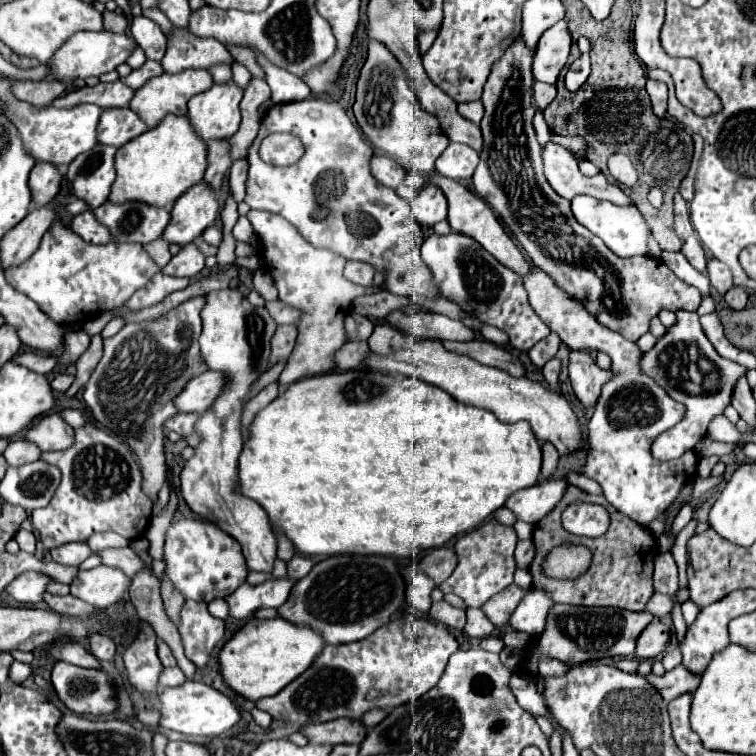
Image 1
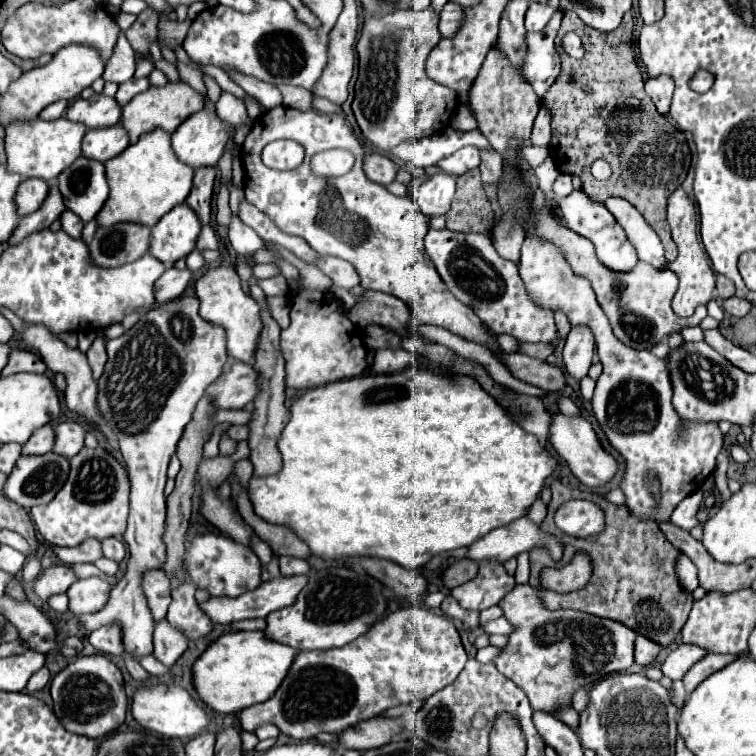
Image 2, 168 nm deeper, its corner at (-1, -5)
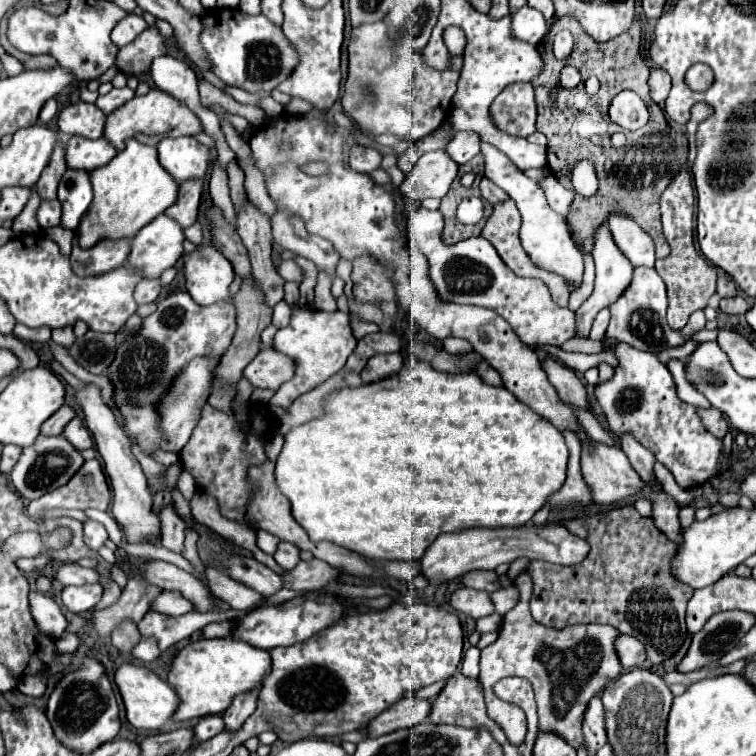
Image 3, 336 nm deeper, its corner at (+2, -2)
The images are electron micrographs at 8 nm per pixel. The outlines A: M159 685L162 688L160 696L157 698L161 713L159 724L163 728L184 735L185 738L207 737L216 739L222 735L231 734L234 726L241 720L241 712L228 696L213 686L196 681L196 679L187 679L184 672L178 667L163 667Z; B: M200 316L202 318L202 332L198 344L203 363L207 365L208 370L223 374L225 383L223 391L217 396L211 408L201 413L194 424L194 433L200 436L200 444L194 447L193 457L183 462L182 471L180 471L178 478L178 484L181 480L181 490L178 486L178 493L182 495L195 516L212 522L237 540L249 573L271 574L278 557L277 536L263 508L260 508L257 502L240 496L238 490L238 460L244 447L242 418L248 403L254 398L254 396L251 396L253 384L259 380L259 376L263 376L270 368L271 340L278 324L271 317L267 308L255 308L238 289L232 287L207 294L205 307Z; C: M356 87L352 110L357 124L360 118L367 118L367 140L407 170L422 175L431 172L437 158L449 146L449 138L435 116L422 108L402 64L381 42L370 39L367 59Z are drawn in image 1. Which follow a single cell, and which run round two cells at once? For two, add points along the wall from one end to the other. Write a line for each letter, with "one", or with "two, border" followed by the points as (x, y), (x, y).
A: two, border (187, 681), (174, 686), (162, 689)
B: one
C: one

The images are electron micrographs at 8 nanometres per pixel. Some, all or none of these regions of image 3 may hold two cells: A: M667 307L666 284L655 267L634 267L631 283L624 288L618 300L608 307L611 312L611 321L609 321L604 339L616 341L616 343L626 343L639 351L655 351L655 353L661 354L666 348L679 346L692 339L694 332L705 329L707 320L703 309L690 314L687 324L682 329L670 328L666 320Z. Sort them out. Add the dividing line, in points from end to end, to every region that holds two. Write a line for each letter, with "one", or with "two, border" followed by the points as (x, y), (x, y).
A: one

